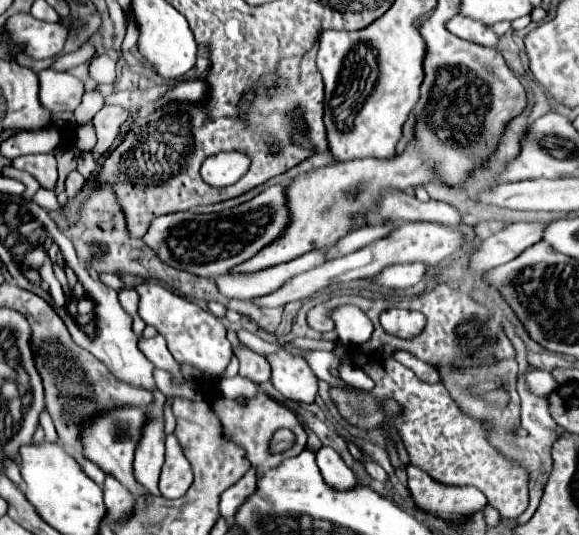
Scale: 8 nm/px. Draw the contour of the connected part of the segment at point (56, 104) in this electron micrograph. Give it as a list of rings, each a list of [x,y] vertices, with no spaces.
[[[42,70],[40,78],[40,102],[54,114],[62,110],[76,110],[82,96],[84,84],[70,72]]]

